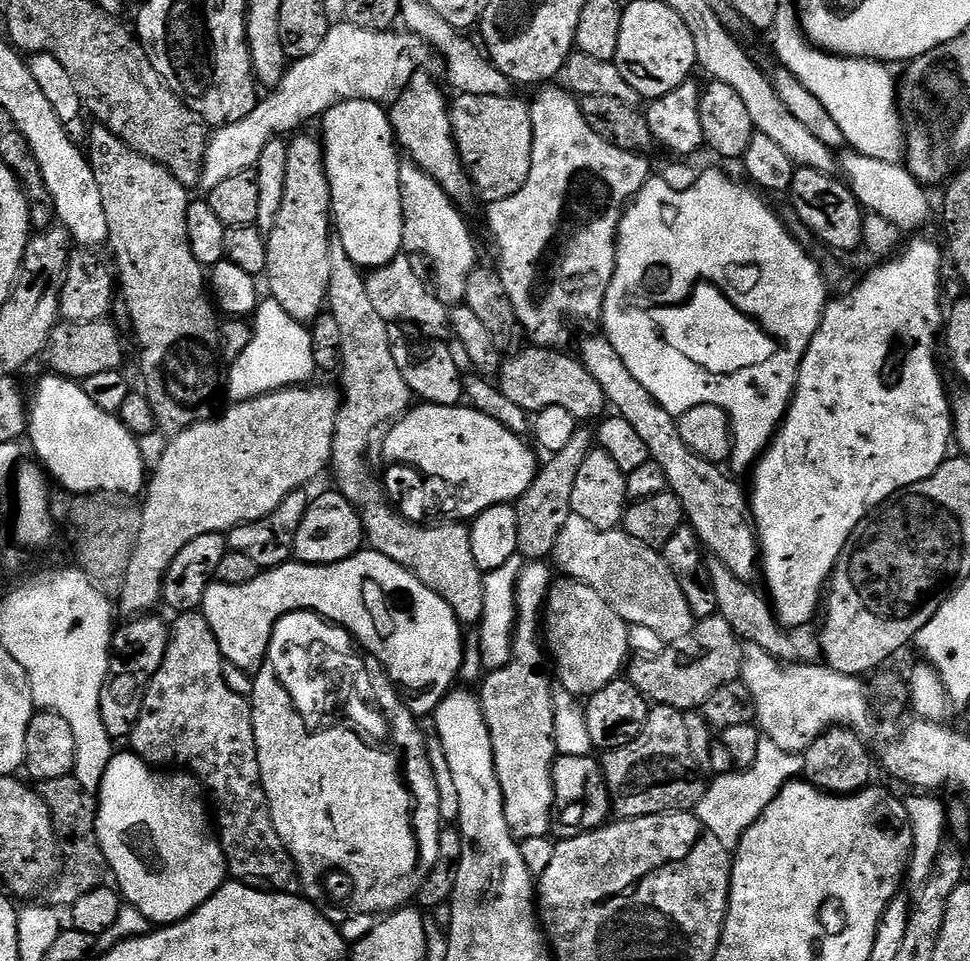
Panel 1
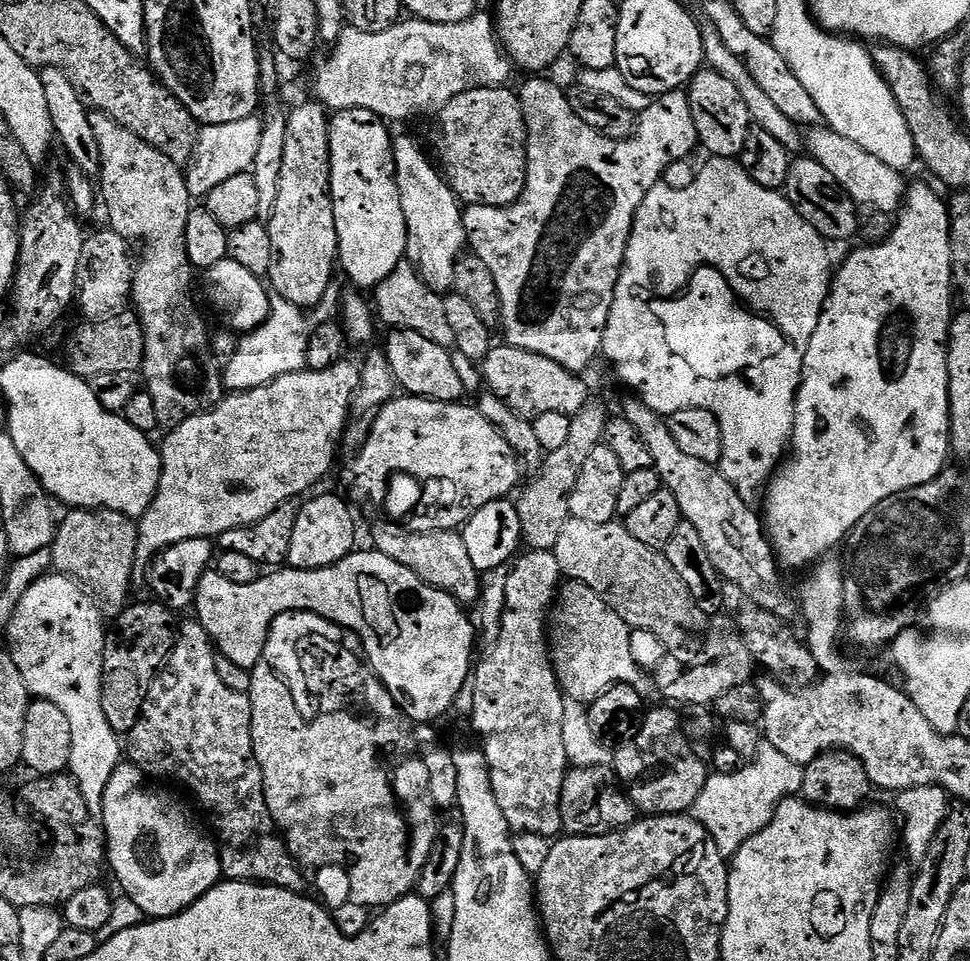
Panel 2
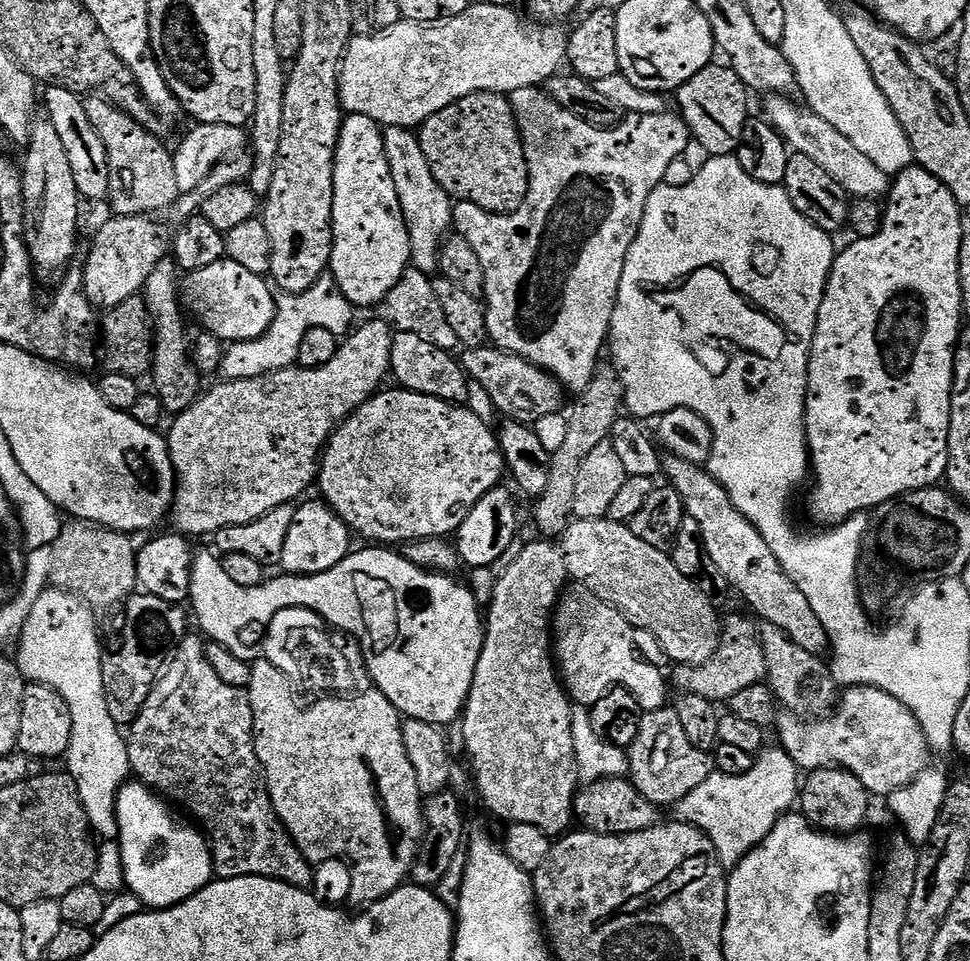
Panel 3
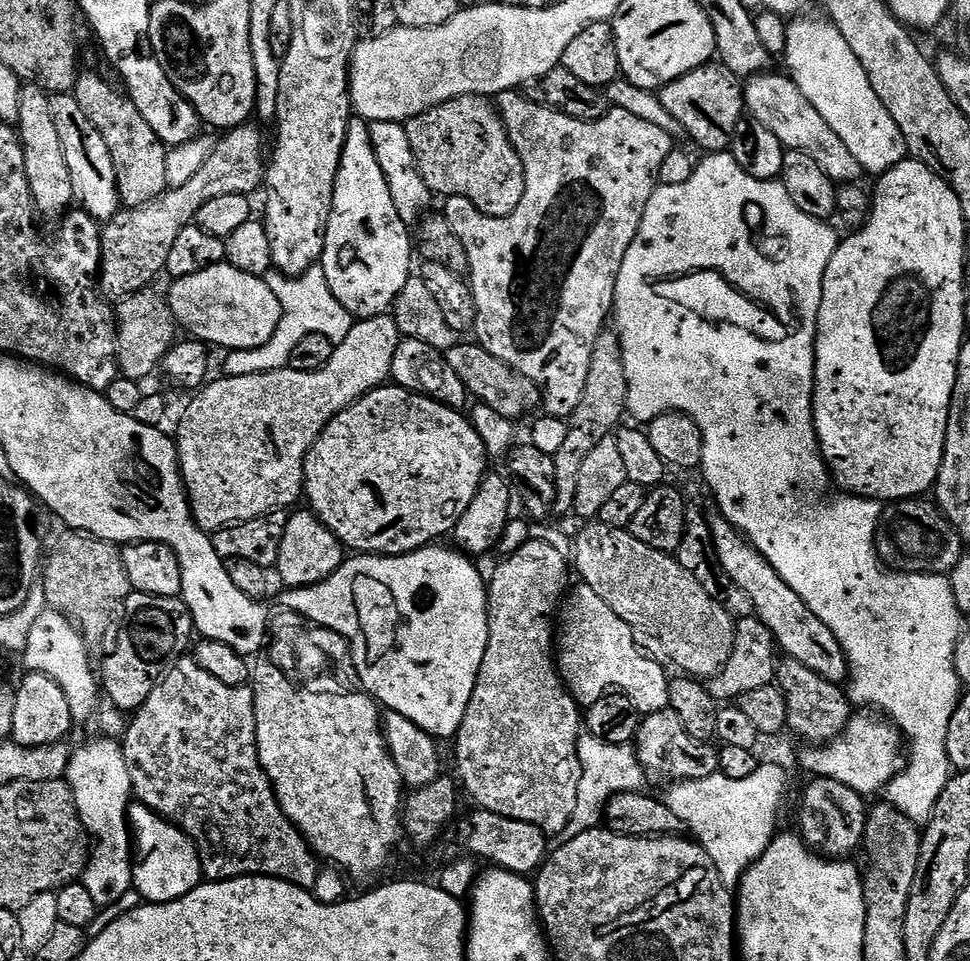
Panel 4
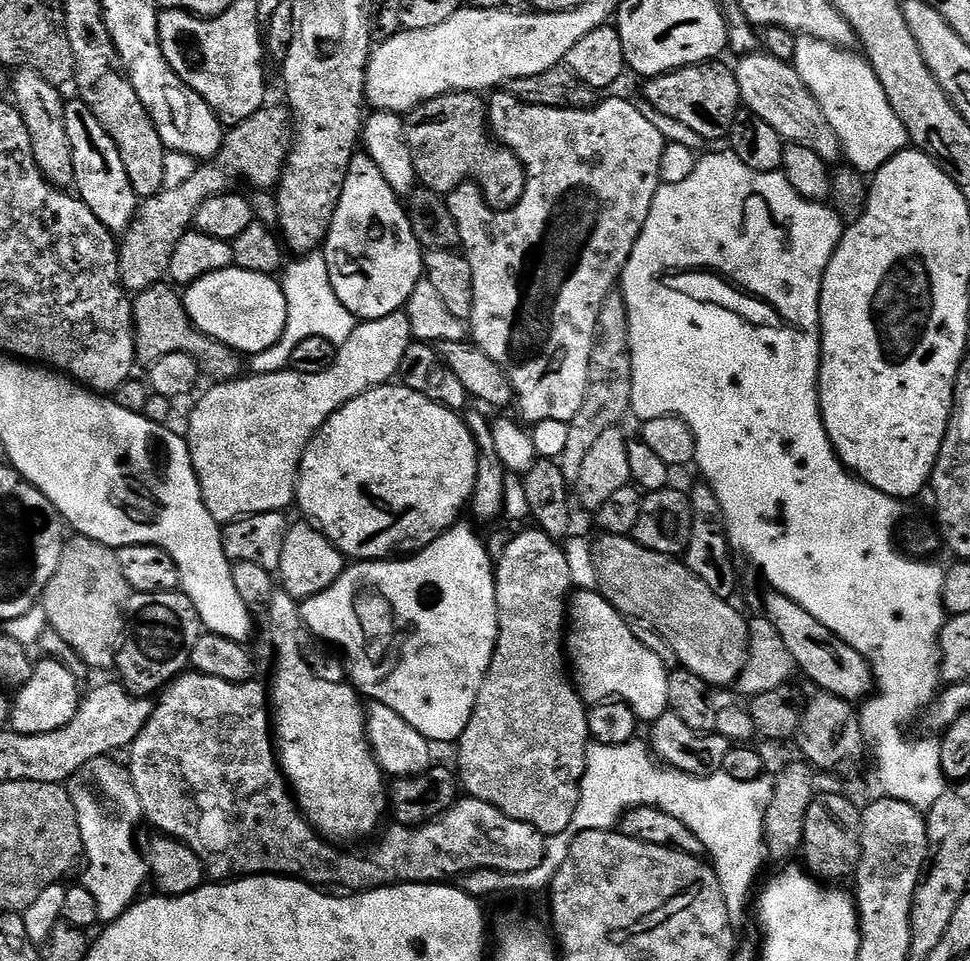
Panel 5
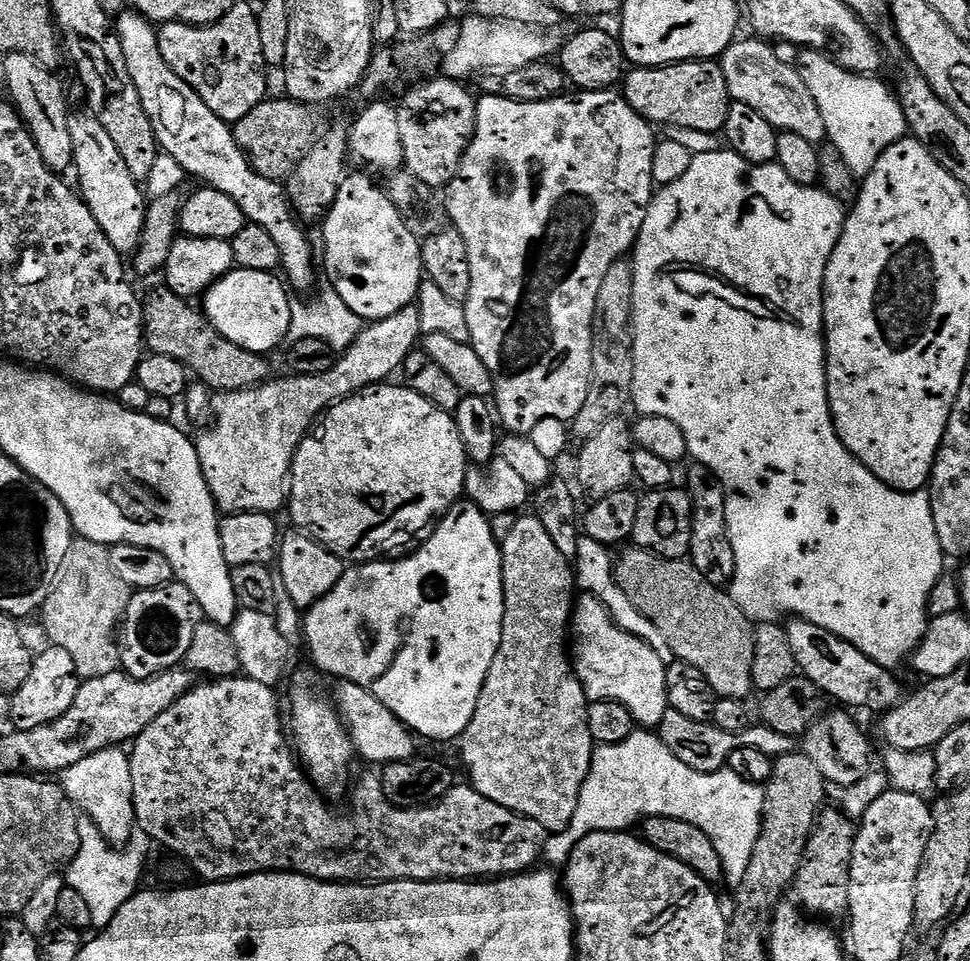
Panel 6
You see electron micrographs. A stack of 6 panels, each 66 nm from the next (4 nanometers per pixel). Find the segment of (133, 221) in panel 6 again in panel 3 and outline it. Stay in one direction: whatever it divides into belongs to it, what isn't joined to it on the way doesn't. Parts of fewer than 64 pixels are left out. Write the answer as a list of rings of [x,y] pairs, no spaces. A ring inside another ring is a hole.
[[[59,86],[49,87],[49,92],[42,96],[42,108],[46,118],[54,122],[54,130],[58,130],[58,138],[62,138],[62,146],[66,146],[66,154],[70,157],[70,166],[74,170],[74,182],[78,182],[78,190],[85,201],[107,201],[110,190],[110,166],[106,158],[106,146],[102,138],[98,138],[98,130],[90,126],[90,118],[86,118],[84,100],[77,93]]]

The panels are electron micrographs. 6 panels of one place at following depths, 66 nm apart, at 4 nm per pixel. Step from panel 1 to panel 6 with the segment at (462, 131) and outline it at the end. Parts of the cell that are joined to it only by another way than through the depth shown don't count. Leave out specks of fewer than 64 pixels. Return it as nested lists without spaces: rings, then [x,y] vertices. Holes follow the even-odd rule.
[[[439,78],[429,84],[420,84],[412,88],[404,96],[404,101],[398,104],[396,117],[398,118],[398,130],[402,134],[402,150],[404,151],[403,167],[412,175],[417,176],[423,184],[429,184],[431,188],[443,190],[454,178],[458,163],[458,148],[456,152],[456,132],[464,127],[467,129],[470,120],[462,113],[456,112],[456,88],[457,85],[451,79]]]

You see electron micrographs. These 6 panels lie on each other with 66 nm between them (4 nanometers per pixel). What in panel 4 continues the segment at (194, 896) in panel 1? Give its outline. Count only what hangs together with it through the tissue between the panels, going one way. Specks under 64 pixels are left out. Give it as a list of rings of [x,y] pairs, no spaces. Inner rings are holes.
[[[139,802],[133,803],[128,809],[128,823],[134,837],[133,885],[147,903],[174,902],[200,885],[204,880],[200,851],[181,828]]]

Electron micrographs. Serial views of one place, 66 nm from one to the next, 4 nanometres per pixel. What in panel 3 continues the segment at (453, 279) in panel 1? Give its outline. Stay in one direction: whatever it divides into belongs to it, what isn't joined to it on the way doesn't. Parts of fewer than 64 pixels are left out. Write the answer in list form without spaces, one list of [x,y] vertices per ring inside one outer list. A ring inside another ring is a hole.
[[[384,128],[386,158],[390,162],[390,174],[394,178],[394,190],[398,190],[398,202],[402,206],[402,218],[410,238],[411,267],[419,272],[435,273],[440,267],[440,246],[453,231],[452,209],[454,201],[430,170],[426,154],[422,154],[419,135],[411,128]]]

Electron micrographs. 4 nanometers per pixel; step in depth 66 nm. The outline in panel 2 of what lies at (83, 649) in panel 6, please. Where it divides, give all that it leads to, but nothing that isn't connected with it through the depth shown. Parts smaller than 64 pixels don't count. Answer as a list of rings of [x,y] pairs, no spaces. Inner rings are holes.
[[[74,508],[65,513],[56,530],[56,541],[51,546],[52,568],[57,573],[71,576],[95,593],[105,609],[123,609],[130,600],[128,591],[132,588],[132,571],[138,568],[137,521],[120,512],[90,508]]]

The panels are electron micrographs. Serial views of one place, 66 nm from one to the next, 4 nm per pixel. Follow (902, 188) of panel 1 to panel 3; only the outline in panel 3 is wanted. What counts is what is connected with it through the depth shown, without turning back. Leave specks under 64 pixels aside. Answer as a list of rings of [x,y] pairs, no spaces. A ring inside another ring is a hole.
[[[769,95],[765,100],[768,101],[764,104],[763,115],[793,153],[806,154],[806,158],[818,162],[818,166],[822,166],[822,170],[826,170],[826,174],[830,174],[830,178],[834,178],[834,182],[838,182],[838,186],[842,186],[849,197],[875,201],[887,197],[890,187],[887,172],[883,172],[870,158],[856,150],[850,138],[840,134],[825,118],[819,117],[803,103],[792,104],[796,102],[786,96]]]

